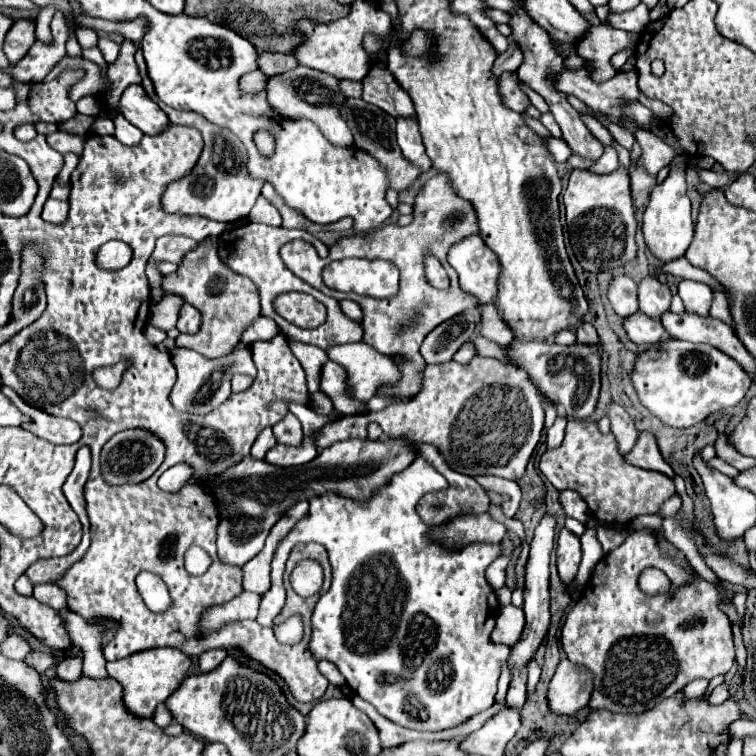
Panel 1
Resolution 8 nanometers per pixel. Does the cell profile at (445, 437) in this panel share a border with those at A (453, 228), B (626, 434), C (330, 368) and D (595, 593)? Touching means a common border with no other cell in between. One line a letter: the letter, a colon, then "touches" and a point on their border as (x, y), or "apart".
A: touches (419, 382)
B: apart
C: touches (352, 414)
D: apart

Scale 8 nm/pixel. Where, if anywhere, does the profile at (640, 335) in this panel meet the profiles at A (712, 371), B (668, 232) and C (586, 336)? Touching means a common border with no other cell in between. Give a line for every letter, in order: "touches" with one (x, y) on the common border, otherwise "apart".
A: touches (658, 342)
B: apart
C: apart

